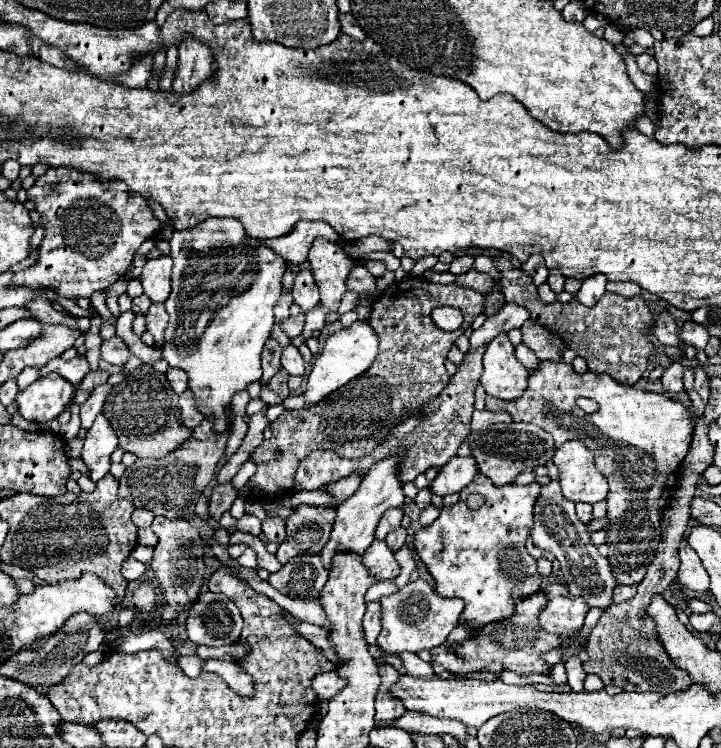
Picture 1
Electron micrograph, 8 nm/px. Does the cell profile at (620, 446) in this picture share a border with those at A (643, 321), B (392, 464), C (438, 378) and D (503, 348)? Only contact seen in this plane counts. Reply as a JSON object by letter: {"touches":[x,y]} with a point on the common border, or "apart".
{"A":{"touches":[611,377]},"B":"apart","C":"apart","D":{"touches":[516,398]}}

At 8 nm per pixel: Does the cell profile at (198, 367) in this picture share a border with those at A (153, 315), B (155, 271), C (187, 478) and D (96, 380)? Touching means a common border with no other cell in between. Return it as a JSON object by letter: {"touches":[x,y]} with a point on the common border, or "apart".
{"A":{"touches":[166,324]},"B":{"touches":[171,277]},"C":{"touches":[226,421]},"D":"apart"}

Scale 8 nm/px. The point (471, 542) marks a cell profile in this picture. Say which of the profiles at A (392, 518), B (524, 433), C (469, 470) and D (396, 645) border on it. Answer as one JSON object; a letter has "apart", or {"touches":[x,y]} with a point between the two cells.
{"A":"apart","B":{"touches":[492,482]},"C":{"touches":[468,484]},"D":{"touches":[451,597]}}

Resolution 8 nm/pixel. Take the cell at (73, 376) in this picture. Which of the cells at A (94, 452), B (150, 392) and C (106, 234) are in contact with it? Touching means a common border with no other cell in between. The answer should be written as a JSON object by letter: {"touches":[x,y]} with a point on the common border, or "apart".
{"A":"apart","B":"apart","C":"apart"}

